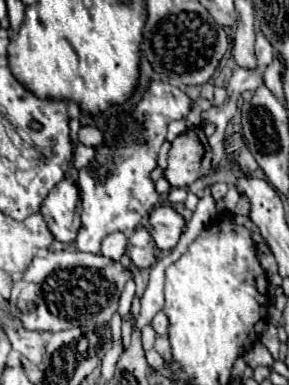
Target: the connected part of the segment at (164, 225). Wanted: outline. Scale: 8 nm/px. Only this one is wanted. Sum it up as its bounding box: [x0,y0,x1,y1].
[147,205,185,251]

